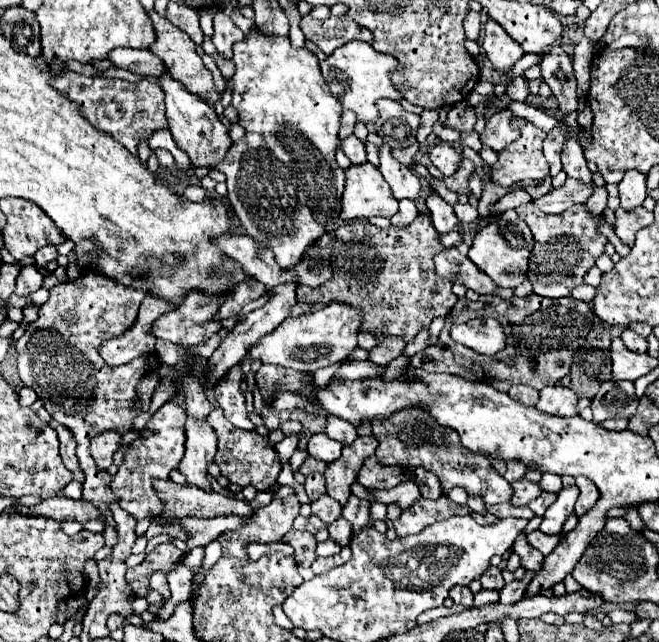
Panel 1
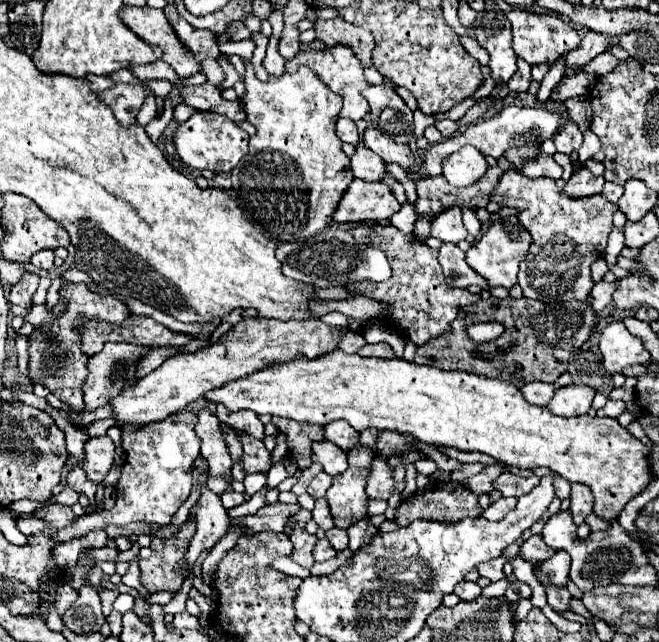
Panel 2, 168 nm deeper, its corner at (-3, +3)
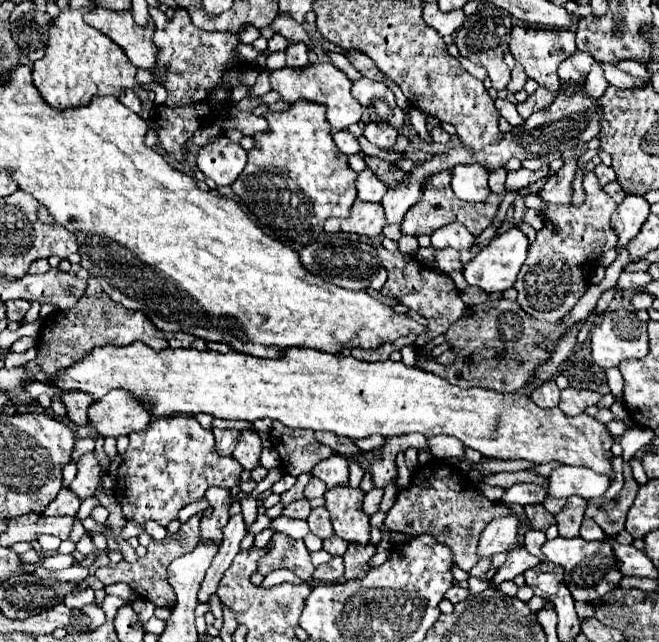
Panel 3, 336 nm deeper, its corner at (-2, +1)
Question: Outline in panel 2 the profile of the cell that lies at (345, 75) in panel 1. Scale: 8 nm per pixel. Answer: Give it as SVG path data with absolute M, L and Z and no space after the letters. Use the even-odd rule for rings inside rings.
M338 44L334 48L324 48L324 50L308 50L308 52L299 51L292 60L286 62L286 72L296 70L300 64L308 64L316 74L320 74L320 80L328 82L328 86L338 92L340 96L344 96L344 112L340 112L342 118L350 118L350 120L360 120L370 112L370 106L366 106L366 100L362 96L362 90L368 88L370 84L364 78L364 66L360 62L360 58L350 50L350 46Z

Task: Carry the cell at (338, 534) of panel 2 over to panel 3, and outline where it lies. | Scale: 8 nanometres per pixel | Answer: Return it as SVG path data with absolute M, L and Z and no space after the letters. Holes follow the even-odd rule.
M331 536L331 538L327 538L327 540L323 542L323 550L329 552L331 556L343 556L345 550L347 550L347 544L343 542L343 538Z

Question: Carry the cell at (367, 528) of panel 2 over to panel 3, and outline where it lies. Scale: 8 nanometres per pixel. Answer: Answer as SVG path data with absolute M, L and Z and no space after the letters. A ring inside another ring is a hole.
M373 544L347 548L347 552L343 556L343 562L345 562L345 578L347 580L363 578L373 568L373 564L369 564L371 558L373 558L373 554L375 554L375 546Z

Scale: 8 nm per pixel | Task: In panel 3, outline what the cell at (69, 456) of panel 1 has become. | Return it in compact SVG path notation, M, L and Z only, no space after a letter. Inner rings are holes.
M63 488L59 492L59 496L55 498L55 502L51 502L47 506L43 516L77 516L79 504L81 504L81 500L71 490Z

